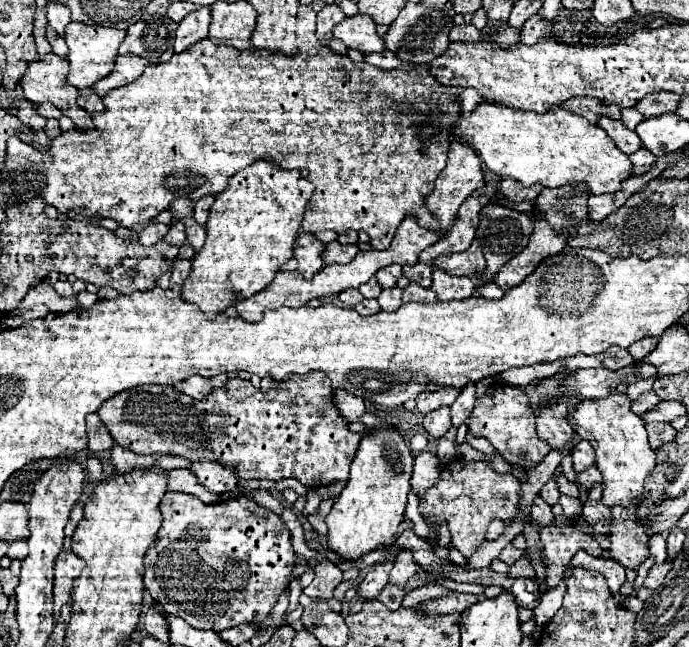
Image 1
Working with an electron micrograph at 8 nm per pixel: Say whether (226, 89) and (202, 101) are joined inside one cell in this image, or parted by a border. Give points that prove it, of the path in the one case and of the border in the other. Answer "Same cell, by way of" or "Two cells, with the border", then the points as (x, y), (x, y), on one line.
Same cell, by way of (218, 96)

